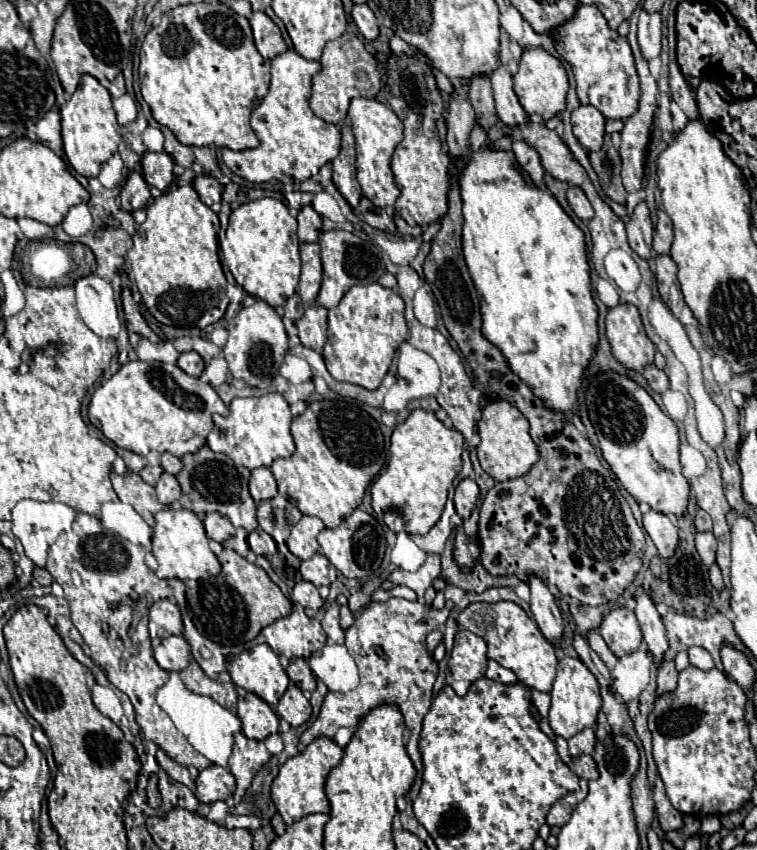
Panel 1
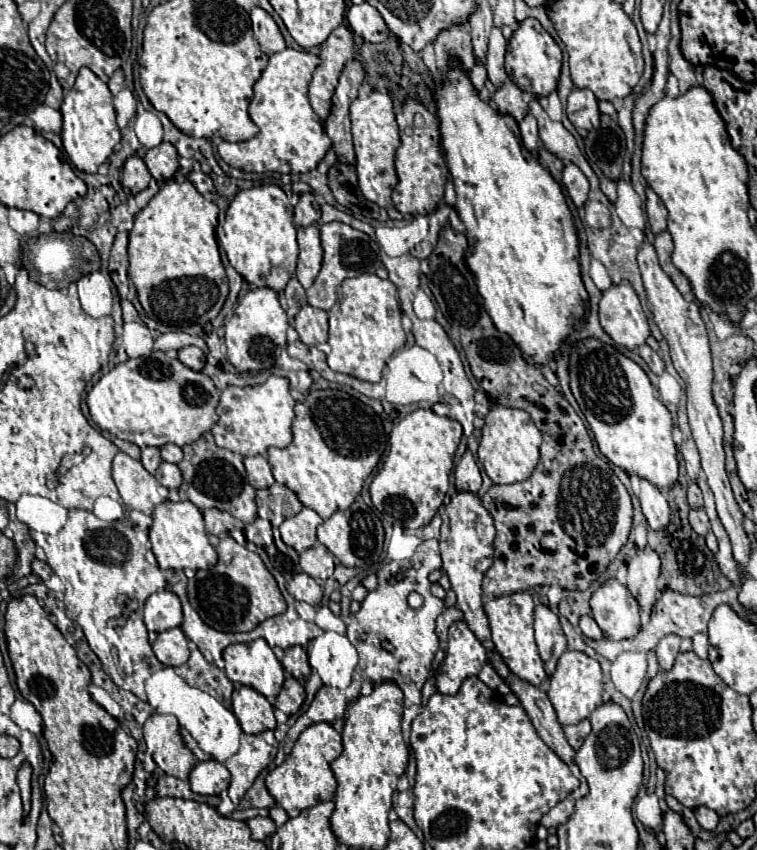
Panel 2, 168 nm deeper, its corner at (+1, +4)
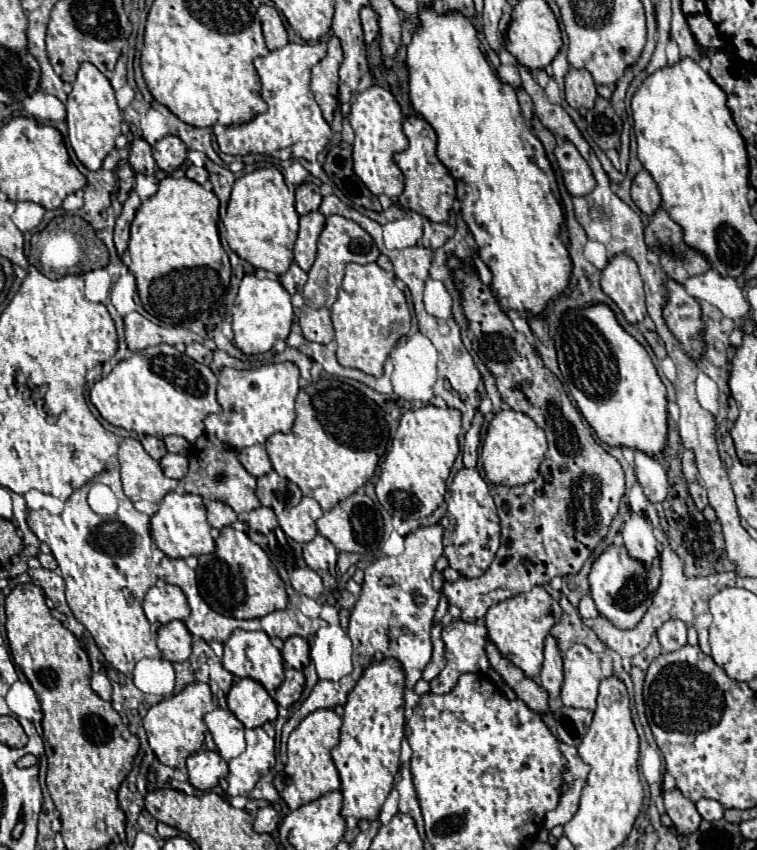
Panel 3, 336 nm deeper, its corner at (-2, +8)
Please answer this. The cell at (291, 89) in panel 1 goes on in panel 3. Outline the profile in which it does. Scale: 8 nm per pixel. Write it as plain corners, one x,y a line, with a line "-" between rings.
318,41
314,45
288,43
282,49
270,51
266,57
258,57
254,67
262,81
262,97
268,103
268,111
256,115
252,121
228,125
226,131
218,135
220,151
226,155
266,153
276,159
306,159
314,163
332,137
330,125
324,121
322,111
310,91
310,69
324,55
326,43

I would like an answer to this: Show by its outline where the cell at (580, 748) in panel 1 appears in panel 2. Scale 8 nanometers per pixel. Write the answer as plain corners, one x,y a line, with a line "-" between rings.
587,719
581,721
581,723
577,723
577,725
569,725
569,727
563,729
569,745
571,745
575,751
581,747
581,743
583,743
585,737
589,735
589,731
591,731
591,723
589,723

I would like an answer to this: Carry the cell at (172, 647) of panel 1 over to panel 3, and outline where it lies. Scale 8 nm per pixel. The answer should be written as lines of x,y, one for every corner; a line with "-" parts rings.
170,621
158,629
158,649
168,661
186,661
192,653
190,649
192,633
182,621

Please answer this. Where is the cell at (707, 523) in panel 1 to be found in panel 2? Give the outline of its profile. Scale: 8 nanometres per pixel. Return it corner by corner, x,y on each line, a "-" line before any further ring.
691,481
689,483
689,489
687,489
687,499
689,499
689,505
693,509
701,509
703,507
703,497
701,497
701,489

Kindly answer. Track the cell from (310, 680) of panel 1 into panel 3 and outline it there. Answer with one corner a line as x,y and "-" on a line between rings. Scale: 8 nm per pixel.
292,635
284,641
282,647
282,657
286,663
290,663
294,669
304,669
310,663
310,655
308,655
308,641
304,637

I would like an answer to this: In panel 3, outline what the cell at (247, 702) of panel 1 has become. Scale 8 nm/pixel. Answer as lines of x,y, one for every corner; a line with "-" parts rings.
234,677
228,691
228,709
244,723
246,729
262,727
264,723
276,721
276,703
260,683
254,679

